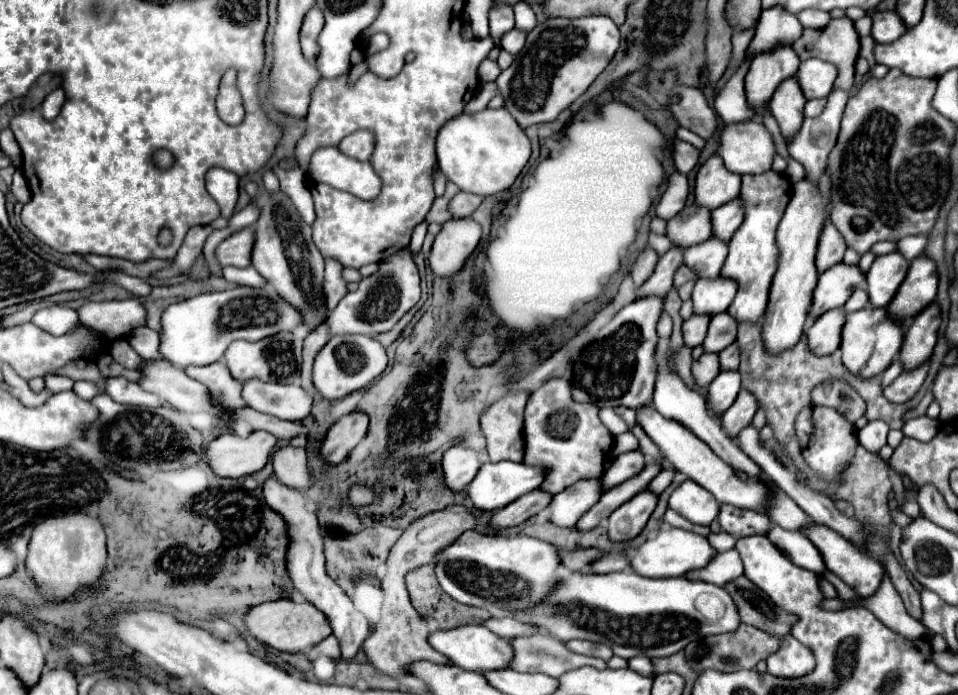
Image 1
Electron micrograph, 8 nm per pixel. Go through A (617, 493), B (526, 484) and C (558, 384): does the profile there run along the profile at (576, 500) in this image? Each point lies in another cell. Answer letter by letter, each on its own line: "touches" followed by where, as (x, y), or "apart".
A: touches (589, 508)
B: apart
C: touches (576, 482)

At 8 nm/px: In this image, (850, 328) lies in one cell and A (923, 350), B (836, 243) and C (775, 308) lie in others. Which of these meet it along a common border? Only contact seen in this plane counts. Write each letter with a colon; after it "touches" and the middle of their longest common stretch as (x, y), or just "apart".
A: touches (902, 341)
B: apart
C: apart

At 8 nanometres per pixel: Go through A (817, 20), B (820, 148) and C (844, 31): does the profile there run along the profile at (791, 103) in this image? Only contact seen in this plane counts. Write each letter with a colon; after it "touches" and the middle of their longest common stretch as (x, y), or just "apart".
A: apart
B: touches (797, 132)
C: apart

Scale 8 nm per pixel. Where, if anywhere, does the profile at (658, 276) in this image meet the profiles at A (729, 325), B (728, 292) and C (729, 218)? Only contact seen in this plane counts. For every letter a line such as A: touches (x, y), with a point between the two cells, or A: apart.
A: apart
B: apart
C: apart

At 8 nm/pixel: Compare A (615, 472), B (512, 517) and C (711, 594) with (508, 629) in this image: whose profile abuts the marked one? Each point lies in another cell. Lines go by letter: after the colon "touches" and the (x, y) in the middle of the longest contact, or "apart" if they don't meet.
A: apart
B: apart
C: touches (529, 623)

